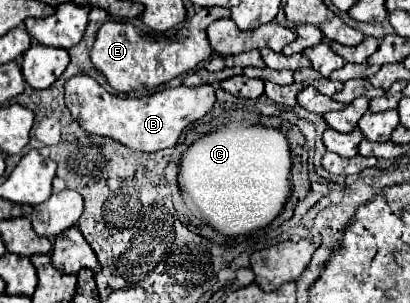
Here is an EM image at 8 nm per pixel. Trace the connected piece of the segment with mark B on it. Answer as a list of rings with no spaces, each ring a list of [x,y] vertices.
[[[73,76],[65,84],[65,104],[71,116],[85,128],[89,134],[107,136],[123,142],[125,146],[139,152],[157,152],[169,146],[175,146],[181,130],[199,118],[203,118],[215,104],[215,90],[209,84],[187,88],[165,88],[151,96],[127,98],[109,94],[95,78],[91,76]]]

